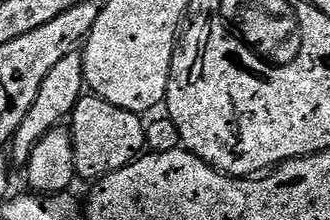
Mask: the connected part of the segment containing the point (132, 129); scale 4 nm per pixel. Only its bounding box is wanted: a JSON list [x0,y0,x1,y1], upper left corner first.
[70,95,146,182]

